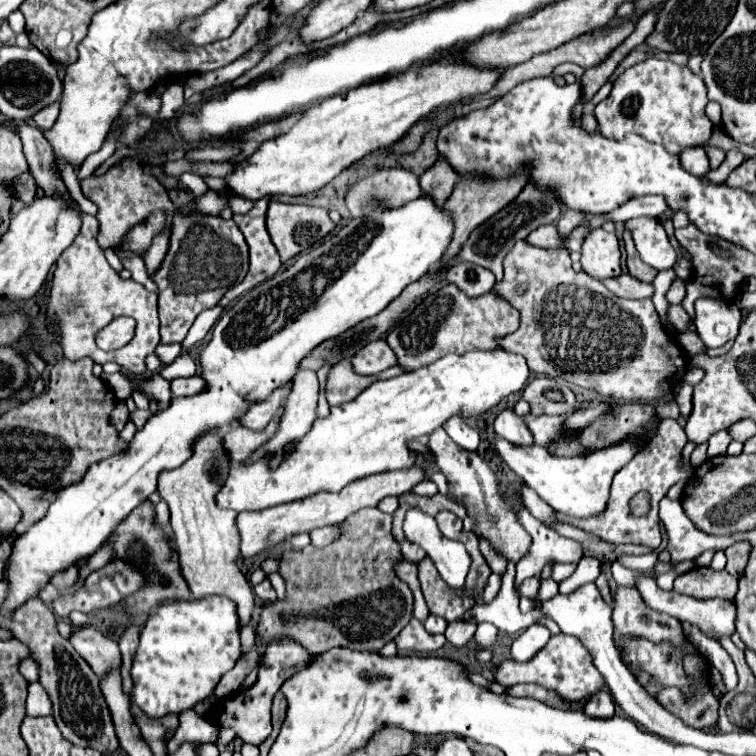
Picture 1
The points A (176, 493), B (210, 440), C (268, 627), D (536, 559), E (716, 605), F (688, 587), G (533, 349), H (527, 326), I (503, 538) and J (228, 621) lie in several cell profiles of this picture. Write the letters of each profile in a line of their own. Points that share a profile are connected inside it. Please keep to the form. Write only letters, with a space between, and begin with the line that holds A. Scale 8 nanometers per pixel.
A B
C
D
E
F
G H
I
J

